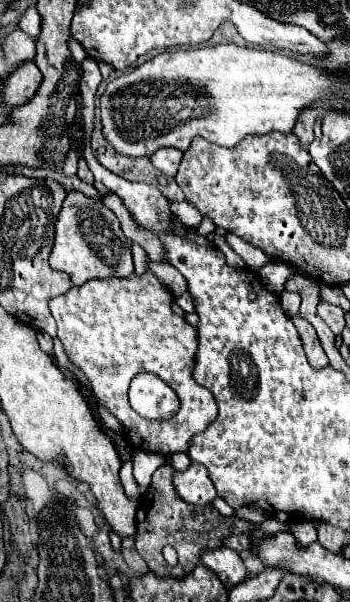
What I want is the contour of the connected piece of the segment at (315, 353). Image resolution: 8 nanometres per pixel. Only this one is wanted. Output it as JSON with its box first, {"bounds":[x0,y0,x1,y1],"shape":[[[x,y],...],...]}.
{"bounds":[293,315,329,369],"shape":[[[299,315],[293,317],[293,323],[295,323],[295,329],[299,331],[299,337],[301,337],[301,341],[303,341],[303,347],[305,347],[305,353],[307,353],[309,363],[311,363],[315,369],[327,367],[329,361],[327,361],[327,355],[325,355],[325,351],[323,351],[323,347],[321,347],[321,343],[319,343],[319,339],[317,339],[315,329],[313,329],[305,319],[301,319]]]}

